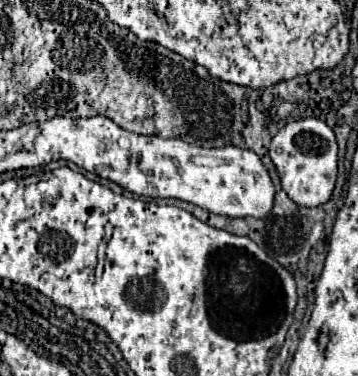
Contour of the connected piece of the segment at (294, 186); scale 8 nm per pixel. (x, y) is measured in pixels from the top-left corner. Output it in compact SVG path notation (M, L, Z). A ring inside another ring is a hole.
M303 118L289 122L273 136L269 156L277 168L283 190L295 204L313 208L331 198L337 178L337 142L333 130L323 120Z

